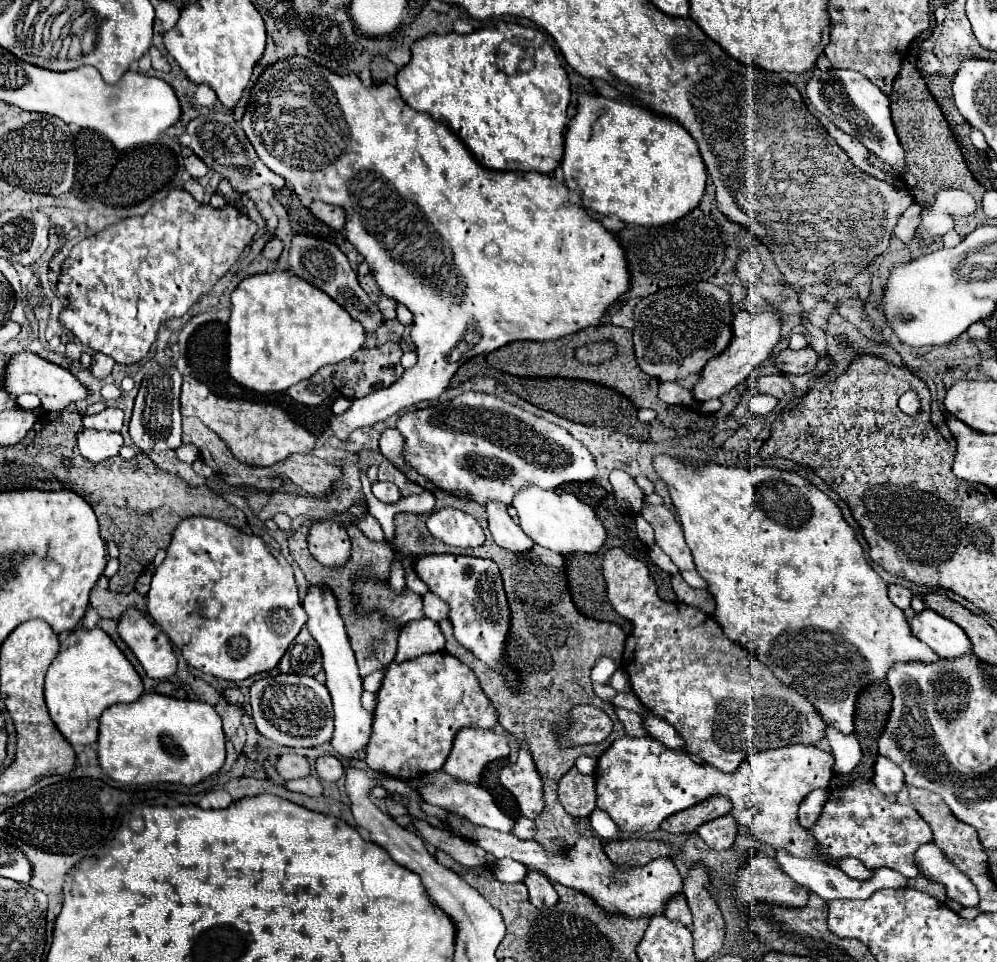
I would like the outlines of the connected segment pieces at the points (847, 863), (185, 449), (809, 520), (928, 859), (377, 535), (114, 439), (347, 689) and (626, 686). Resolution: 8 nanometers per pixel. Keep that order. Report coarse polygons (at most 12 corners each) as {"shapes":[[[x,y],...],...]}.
{"shapes":[[[844,858],[834,866],[850,878],[870,878],[872,872],[856,858]],[[182,444],[176,450],[178,460],[196,462],[198,448],[194,444]],[[656,456],[714,618],[826,724],[912,636],[842,510]],[[934,842],[916,850],[924,878],[940,882],[948,900],[978,906],[978,890]],[[374,516],[356,520],[360,532],[370,540],[384,540],[384,532]],[[98,432],[94,448],[78,450],[86,460],[98,462],[118,454],[122,436]],[[310,586],[302,608],[334,704],[332,748],[352,758],[372,716],[338,602]],[[622,668],[610,678],[618,692],[630,692],[630,680]]]}

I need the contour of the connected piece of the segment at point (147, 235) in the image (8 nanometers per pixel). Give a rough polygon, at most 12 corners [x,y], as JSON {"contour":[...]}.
{"contour":[[174,188],[80,240],[62,322],[136,364],[256,234]]}

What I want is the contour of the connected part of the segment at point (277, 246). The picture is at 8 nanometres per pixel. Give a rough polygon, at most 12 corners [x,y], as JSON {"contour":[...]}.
{"contour":[[280,238],[264,246],[262,256],[268,260],[278,260],[282,254]]}

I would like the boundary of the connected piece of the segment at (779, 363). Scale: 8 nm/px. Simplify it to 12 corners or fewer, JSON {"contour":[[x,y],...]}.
{"contour":[[810,346],[774,356],[778,374],[808,374],[816,366]]}

